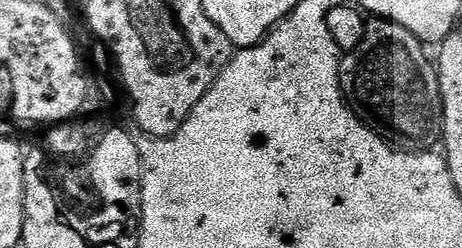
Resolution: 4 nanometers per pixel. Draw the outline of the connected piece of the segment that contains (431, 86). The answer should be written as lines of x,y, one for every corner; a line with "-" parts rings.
373,17
368,22
358,48
347,51
340,64
340,87
344,100
357,118
364,121
371,130
392,143
393,147
409,152
428,152
444,137
444,101
440,98
440,79
437,71
424,55
425,43
414,37
406,28
388,21
387,18

